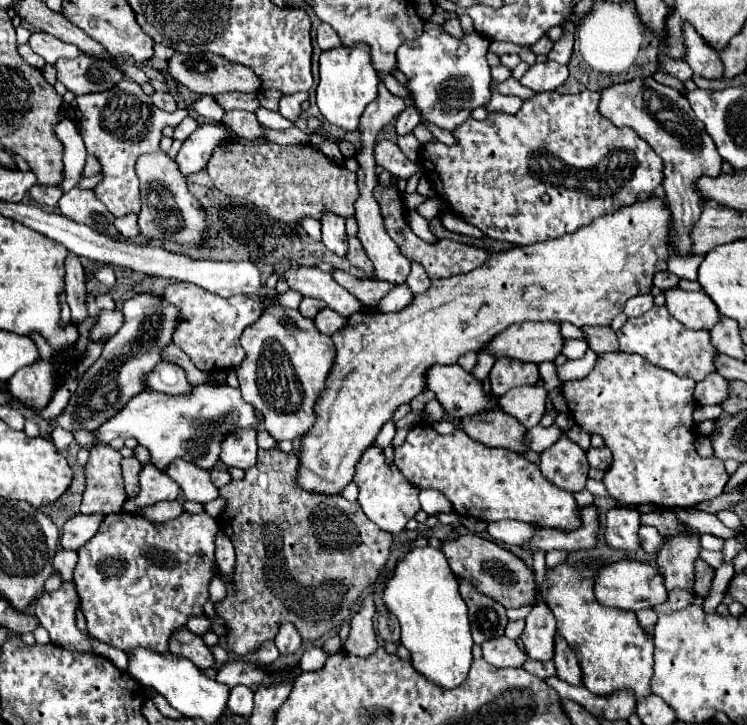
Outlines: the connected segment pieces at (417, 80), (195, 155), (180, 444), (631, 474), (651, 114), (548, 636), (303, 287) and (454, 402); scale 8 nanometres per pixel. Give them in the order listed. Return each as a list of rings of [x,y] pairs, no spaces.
[[[433,23],[427,25],[427,31],[417,41],[409,41],[399,47],[397,69],[407,77],[405,89],[409,91],[409,101],[421,115],[421,123],[431,123],[445,131],[455,131],[455,127],[471,117],[473,109],[485,107],[489,103],[493,79],[485,59],[487,49],[489,41],[479,33],[453,39]]]
[[[223,123],[215,125],[201,125],[183,145],[177,155],[179,171],[187,177],[191,173],[201,171],[209,157],[213,155],[215,147],[221,147],[223,143],[237,141],[237,135],[231,133]]]
[[[195,385],[191,389],[191,393],[187,395],[163,395],[159,391],[141,391],[139,395],[135,395],[127,407],[123,407],[123,411],[119,411],[119,415],[115,415],[113,419],[109,419],[107,423],[103,423],[95,433],[95,437],[101,441],[101,445],[109,445],[111,439],[121,437],[133,437],[141,447],[145,447],[149,451],[149,461],[159,469],[159,471],[167,471],[167,467],[175,461],[175,459],[185,459],[201,469],[213,469],[219,463],[219,451],[221,451],[221,443],[223,437],[231,435],[235,429],[257,429],[259,427],[259,417],[255,415],[255,409],[241,397],[239,389],[233,389],[229,385]]]
[[[623,351],[601,355],[599,361],[597,361],[597,365],[593,367],[593,371],[585,379],[563,383],[563,395],[565,395],[565,401],[569,405],[569,413],[573,415],[573,421],[579,423],[587,433],[601,435],[605,439],[605,445],[613,451],[613,463],[611,463],[611,467],[607,469],[605,477],[603,477],[603,483],[605,483],[605,487],[607,487],[607,491],[609,491],[609,495],[613,499],[617,499],[619,503],[649,503],[649,505],[657,505],[661,509],[691,509],[691,507],[697,507],[701,501],[715,499],[717,495],[723,493],[723,489],[725,489],[725,485],[727,485],[727,481],[731,477],[731,475],[727,475],[727,471],[723,467],[723,461],[717,459],[717,457],[703,459],[695,451],[695,421],[693,421],[693,411],[695,411],[697,403],[695,403],[695,397],[693,397],[693,389],[695,389],[695,381],[693,379],[677,377],[677,375],[673,375],[667,369],[661,369],[661,367],[655,367],[655,365],[647,363],[641,355],[631,355],[631,353],[623,353]]]
[[[653,77],[631,79],[625,83],[601,89],[599,113],[609,119],[615,127],[631,127],[637,131],[653,151],[665,163],[665,193],[667,205],[673,213],[673,247],[675,253],[685,255],[691,251],[689,231],[701,215],[701,195],[697,191],[699,177],[719,177],[721,175],[721,155],[703,123],[693,113],[689,101],[679,91],[657,83]]]
[[[539,600],[525,619],[525,631],[521,635],[527,655],[535,661],[553,659],[555,649],[556,621],[543,601]]]
[[[289,267],[281,273],[281,277],[289,283],[291,289],[299,291],[303,297],[323,299],[329,309],[335,313],[349,317],[357,311],[365,311],[361,303],[353,295],[349,295],[329,273],[323,273],[317,267]]]
[[[435,365],[427,373],[427,389],[431,389],[447,409],[447,419],[459,425],[461,419],[483,411],[499,409],[499,399],[483,391],[483,383],[459,365]]]

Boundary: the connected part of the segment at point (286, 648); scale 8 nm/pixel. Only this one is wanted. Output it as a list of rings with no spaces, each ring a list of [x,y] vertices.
[[[279,623],[279,633],[275,637],[275,645],[279,647],[281,655],[295,653],[301,647],[301,637],[293,623]]]

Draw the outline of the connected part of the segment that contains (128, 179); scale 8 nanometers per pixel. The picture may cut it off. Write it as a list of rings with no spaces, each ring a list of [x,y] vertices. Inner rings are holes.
[[[79,95],[79,111],[81,111],[81,135],[89,155],[95,155],[101,165],[105,179],[95,187],[95,195],[99,201],[107,205],[107,209],[115,217],[123,217],[129,213],[139,213],[139,179],[135,175],[135,161],[143,153],[159,151],[159,141],[163,137],[163,129],[173,125],[177,127],[183,117],[187,117],[187,109],[177,109],[175,113],[167,113],[157,109],[149,95]]]

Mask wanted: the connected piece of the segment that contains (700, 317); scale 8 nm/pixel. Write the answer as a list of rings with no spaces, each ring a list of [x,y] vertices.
[[[679,287],[665,291],[665,305],[669,313],[689,329],[711,329],[719,321],[715,303],[703,291],[683,291]]]

